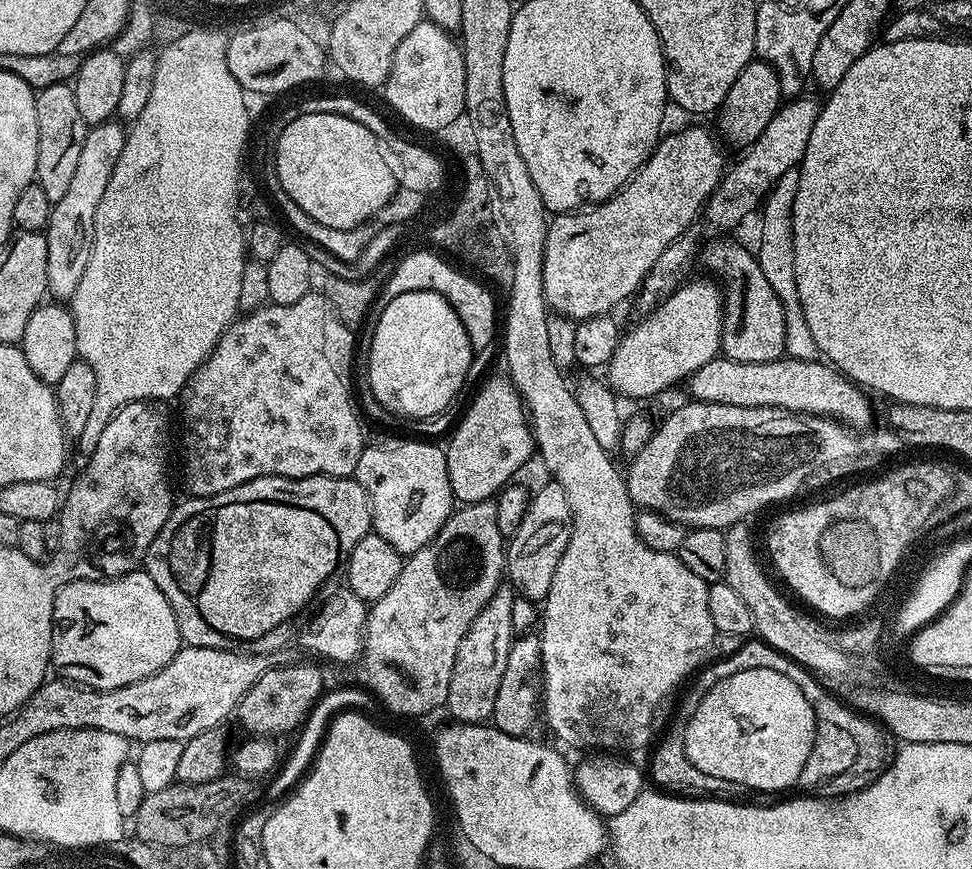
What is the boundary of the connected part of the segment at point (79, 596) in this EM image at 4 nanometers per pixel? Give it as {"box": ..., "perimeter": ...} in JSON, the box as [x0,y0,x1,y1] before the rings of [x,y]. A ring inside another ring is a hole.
{"box":[51,570,182,692],"perimeter":[[[143,570],[114,576],[111,580],[72,580],[57,591],[54,602],[51,667],[63,679],[100,692],[130,686],[152,676],[176,657],[182,647],[176,612],[162,590]]]}

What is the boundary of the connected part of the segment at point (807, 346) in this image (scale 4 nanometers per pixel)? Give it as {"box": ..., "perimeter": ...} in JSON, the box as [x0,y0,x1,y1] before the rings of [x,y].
{"box":[758,168,820,360],"perimeter":[[[799,168],[786,170],[782,178],[767,196],[764,197],[762,207],[759,209],[760,216],[760,252],[758,259],[762,266],[762,274],[770,282],[774,294],[778,294],[778,302],[782,302],[782,318],[786,318],[786,342],[785,353],[793,360],[820,360],[818,342],[806,323],[806,314],[802,314],[802,302],[798,298],[798,282],[794,278],[794,242],[792,241],[792,215],[794,214],[794,198],[798,194]]]}

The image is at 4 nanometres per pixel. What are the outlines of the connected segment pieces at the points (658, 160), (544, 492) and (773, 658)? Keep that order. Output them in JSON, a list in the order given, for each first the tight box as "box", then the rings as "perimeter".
[{"box":[542,128,726,322],"perimeter":[[[680,128],[669,136],[667,133],[628,183],[609,200],[601,200],[599,204],[583,210],[562,212],[549,219],[542,262],[542,286],[545,301],[553,313],[579,322],[609,315],[616,310],[612,308],[618,307],[627,296],[628,299],[635,297],[654,262],[662,258],[662,250],[691,229],[688,227],[696,212],[698,216],[712,191],[720,184],[726,163],[724,152],[720,149],[721,141],[713,129],[712,132],[708,128]]]},{"box":[506,483,572,602],"perimeter":[[[547,483],[531,493],[526,514],[506,544],[507,579],[512,579],[511,587],[521,597],[535,602],[542,602],[548,597],[550,582],[554,582],[554,570],[558,570],[558,562],[572,533],[570,502],[566,502],[566,494],[559,484]]]},{"box":[706,638,890,798],"perimeter":[[[748,638],[741,644],[744,645],[734,649],[729,656],[710,662],[710,670],[706,670],[710,672],[710,687],[722,682],[722,678],[730,678],[730,674],[738,674],[738,670],[765,668],[778,670],[778,674],[786,674],[786,678],[790,678],[790,682],[794,682],[794,686],[798,686],[798,690],[806,694],[806,702],[810,702],[819,723],[816,725],[816,744],[810,750],[810,758],[806,758],[806,766],[798,781],[799,787],[812,788],[821,783],[816,788],[817,797],[843,798],[854,796],[863,788],[868,788],[884,773],[890,763],[889,737],[875,719],[861,714],[845,701],[844,705],[838,697],[831,696],[812,672],[791,658],[781,655],[778,649],[772,648],[763,640]]]}]

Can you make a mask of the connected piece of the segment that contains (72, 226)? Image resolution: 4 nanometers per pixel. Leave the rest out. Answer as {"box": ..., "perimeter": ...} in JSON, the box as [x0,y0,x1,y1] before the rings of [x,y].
{"box":[44,118,125,301],"perimeter":[[[116,118],[91,125],[82,142],[82,150],[78,154],[78,167],[74,170],[70,187],[66,189],[66,194],[62,194],[62,198],[55,200],[52,205],[52,213],[44,232],[46,282],[48,296],[57,301],[71,301],[72,295],[78,290],[78,282],[82,282],[86,262],[90,262],[94,214],[98,214],[98,202],[102,202],[102,194],[110,182],[110,174],[114,174],[114,166],[118,166],[118,154],[122,154],[125,135],[125,125]]]}

